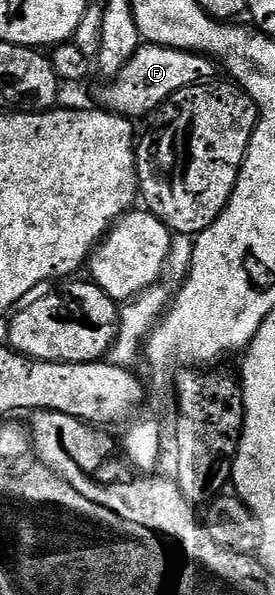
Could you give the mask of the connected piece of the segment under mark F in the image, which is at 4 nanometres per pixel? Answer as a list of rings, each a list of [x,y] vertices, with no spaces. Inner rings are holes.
[[[142,44],[138,52],[122,68],[122,72],[111,79],[112,82],[100,98],[111,113],[122,114],[129,120],[155,115],[168,99],[179,90],[199,86],[217,77],[218,66],[206,54],[196,54],[193,50],[175,50],[169,46]]]

